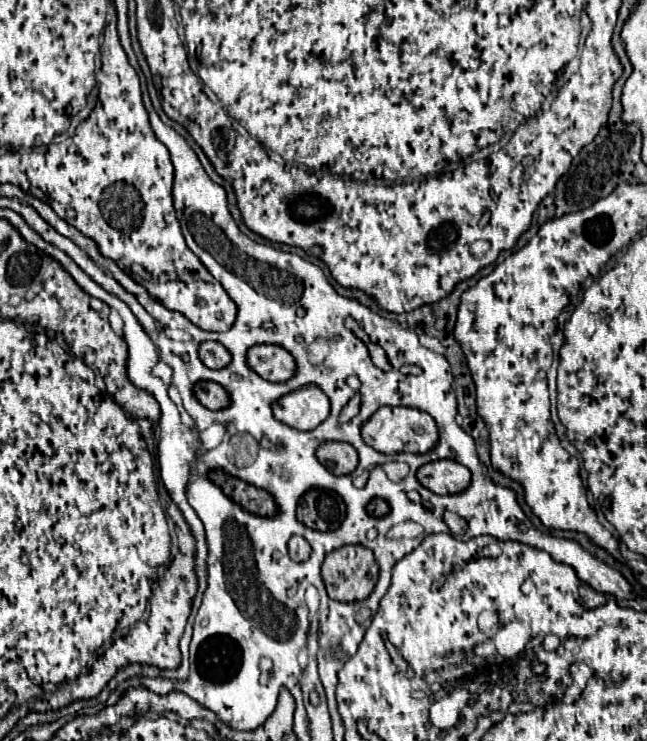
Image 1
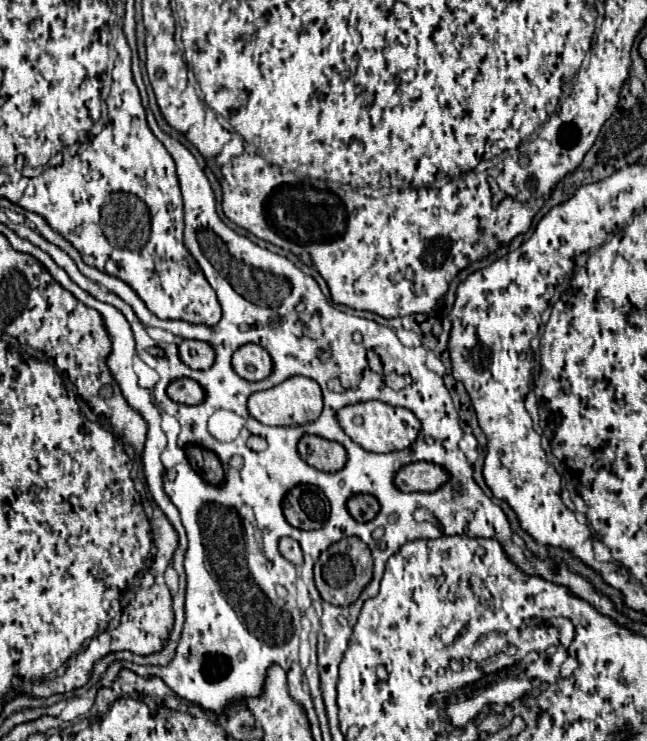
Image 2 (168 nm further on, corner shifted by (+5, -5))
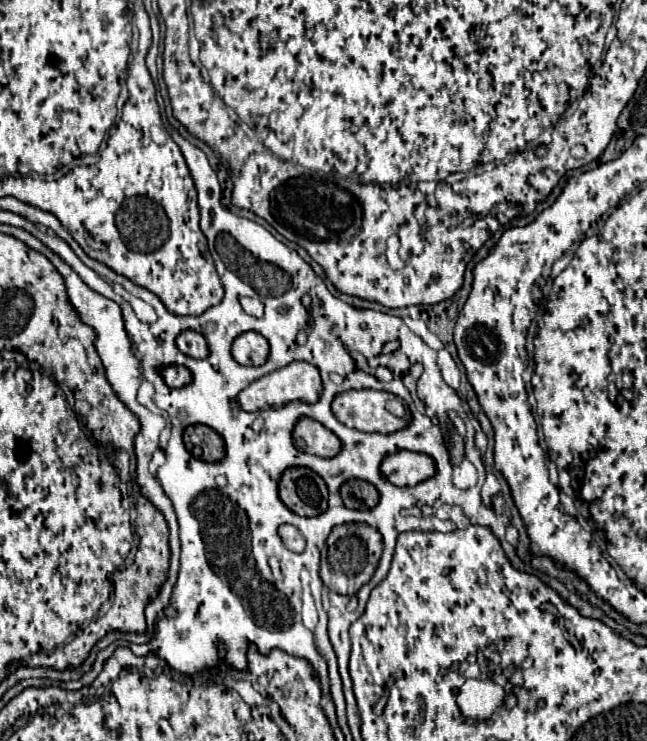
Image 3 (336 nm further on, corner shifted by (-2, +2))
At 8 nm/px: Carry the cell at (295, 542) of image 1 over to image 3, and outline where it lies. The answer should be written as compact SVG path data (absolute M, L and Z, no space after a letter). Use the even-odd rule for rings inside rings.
M281 525L281 527L279 527L279 537L281 537L283 545L285 545L289 551L301 553L301 551L305 549L305 539L303 539L303 535L299 533L299 529L295 529L295 525Z

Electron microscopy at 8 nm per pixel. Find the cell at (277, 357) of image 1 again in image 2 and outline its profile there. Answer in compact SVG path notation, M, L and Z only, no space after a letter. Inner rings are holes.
M244 344L232 356L232 366L238 376L250 382L264 380L272 374L272 360L270 354L256 344Z

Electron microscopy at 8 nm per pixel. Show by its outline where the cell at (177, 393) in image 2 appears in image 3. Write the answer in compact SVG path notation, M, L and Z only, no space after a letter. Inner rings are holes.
M181 365L163 367L159 373L161 373L163 381L165 381L169 387L183 387L183 385L191 383L191 373L189 373L189 369L187 369L187 367L181 367Z

